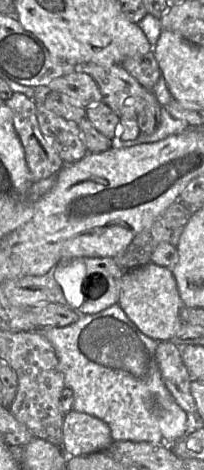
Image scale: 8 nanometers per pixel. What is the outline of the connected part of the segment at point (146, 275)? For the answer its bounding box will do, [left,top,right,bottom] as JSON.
[118,262,183,341]

